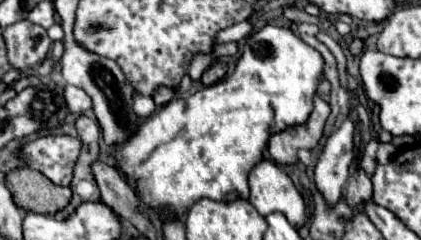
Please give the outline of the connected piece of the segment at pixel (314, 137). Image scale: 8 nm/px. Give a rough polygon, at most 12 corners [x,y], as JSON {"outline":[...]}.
{"outline":[[315,97],[305,125],[271,137],[277,165],[297,163],[299,149],[315,149],[323,137],[329,105]]}

